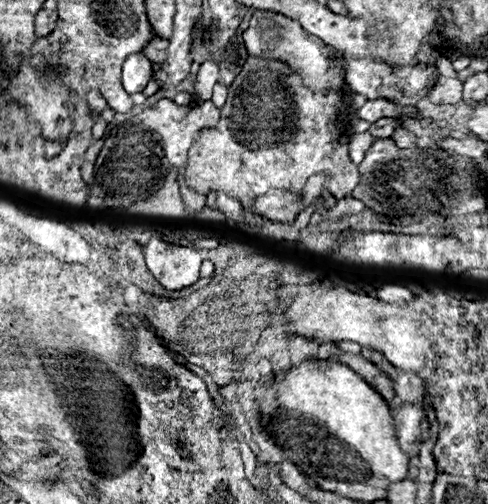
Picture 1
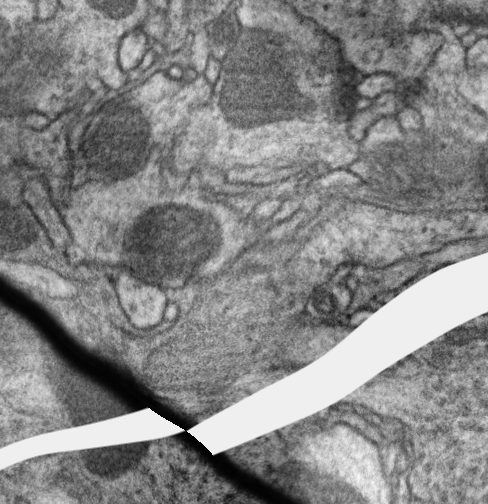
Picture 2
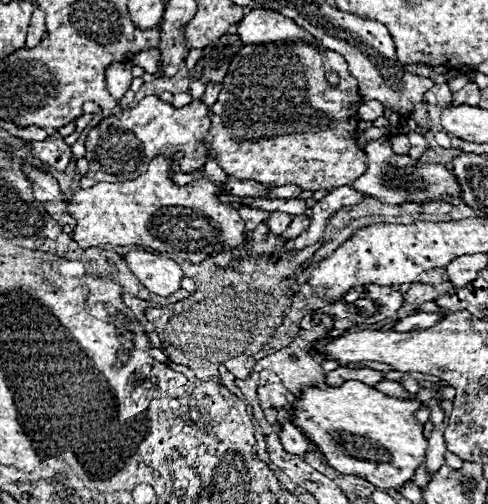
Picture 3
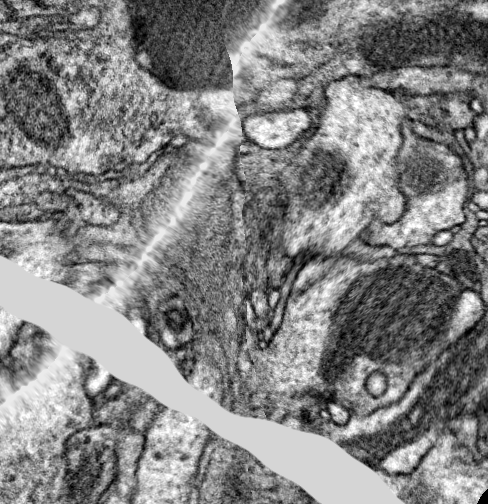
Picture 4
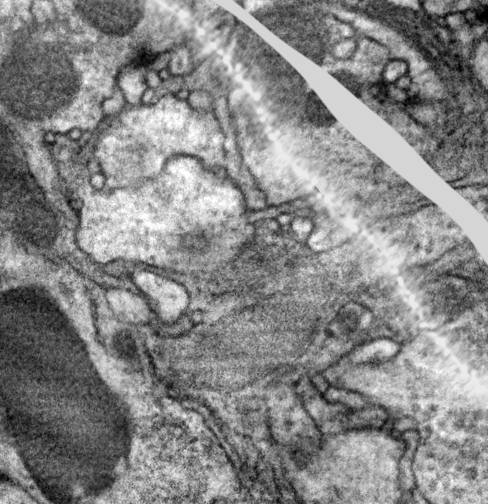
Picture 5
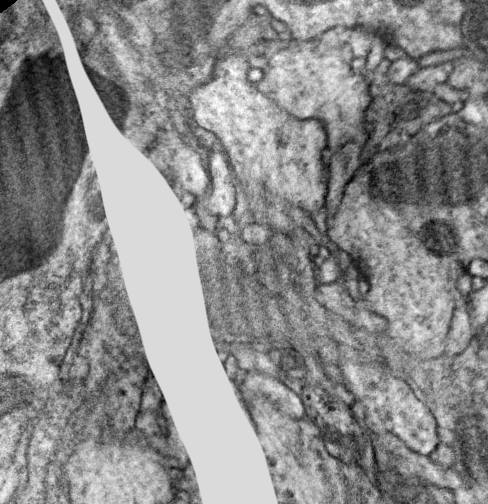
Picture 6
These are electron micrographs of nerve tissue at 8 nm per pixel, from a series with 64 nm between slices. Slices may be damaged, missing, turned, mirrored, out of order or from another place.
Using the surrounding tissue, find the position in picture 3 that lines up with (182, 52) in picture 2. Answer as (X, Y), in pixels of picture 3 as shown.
(173, 78)

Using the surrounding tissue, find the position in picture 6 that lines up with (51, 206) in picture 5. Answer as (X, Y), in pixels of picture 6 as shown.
(197, 53)

